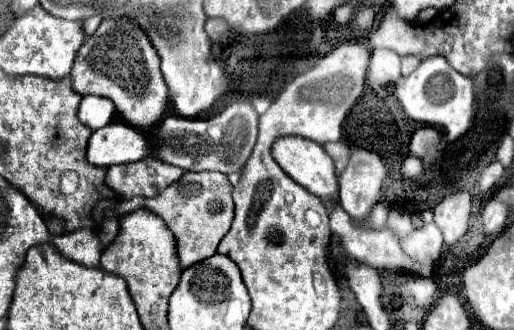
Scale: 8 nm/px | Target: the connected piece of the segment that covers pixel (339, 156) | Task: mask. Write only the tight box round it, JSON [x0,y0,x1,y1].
[323,142,351,176]

